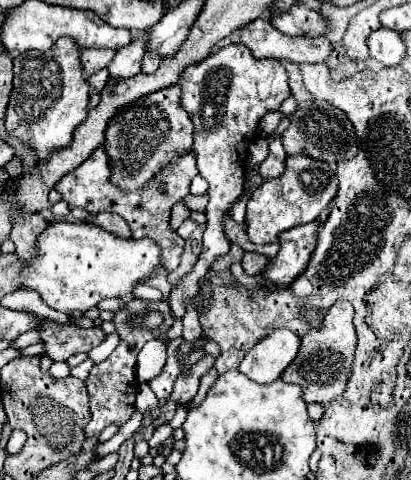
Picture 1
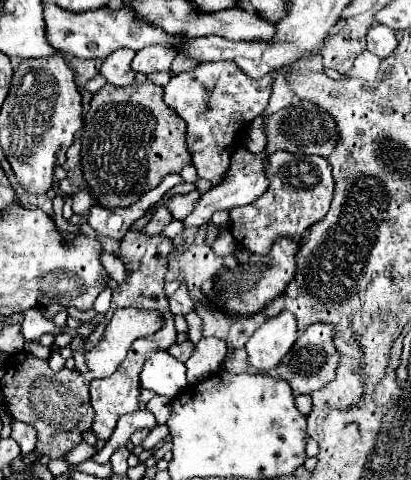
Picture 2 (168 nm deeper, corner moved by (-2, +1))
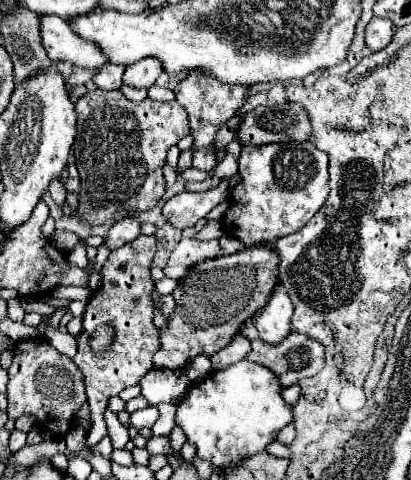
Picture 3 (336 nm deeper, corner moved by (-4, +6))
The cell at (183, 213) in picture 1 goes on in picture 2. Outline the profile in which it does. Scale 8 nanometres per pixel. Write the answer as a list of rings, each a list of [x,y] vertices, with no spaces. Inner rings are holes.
[[[159,207],[153,213],[153,217],[149,219],[149,223],[143,227],[143,233],[147,233],[147,235],[159,235],[163,231],[163,227],[171,223],[171,219],[173,219],[171,211],[167,207]]]

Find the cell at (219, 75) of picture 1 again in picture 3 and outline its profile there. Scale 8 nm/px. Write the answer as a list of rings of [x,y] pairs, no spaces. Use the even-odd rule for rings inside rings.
[[[193,70],[193,72],[189,72],[187,78],[177,82],[175,98],[189,114],[191,136],[195,138],[195,142],[193,142],[193,168],[207,170],[207,172],[217,168],[219,158],[217,158],[217,150],[213,146],[215,136],[223,124],[227,124],[233,116],[237,116],[237,112],[245,104],[247,96],[249,96],[249,86],[223,84],[217,78],[213,78],[211,74],[205,74],[205,70]]]

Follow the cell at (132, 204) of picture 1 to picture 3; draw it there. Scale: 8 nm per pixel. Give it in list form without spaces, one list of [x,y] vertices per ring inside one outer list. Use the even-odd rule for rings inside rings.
[[[139,236],[133,242],[119,246],[113,250],[103,266],[103,288],[99,288],[83,316],[83,330],[77,336],[77,354],[73,362],[85,376],[87,404],[91,408],[91,430],[87,434],[87,444],[95,446],[103,436],[107,436],[105,426],[105,410],[109,406],[109,398],[119,396],[127,386],[139,384],[139,380],[153,368],[153,354],[161,348],[161,334],[153,324],[153,302],[151,294],[155,292],[155,282],[151,278],[153,256],[157,248],[155,236]],[[111,322],[115,326],[115,342],[105,356],[93,356],[89,350],[89,338],[93,330],[101,324]]]

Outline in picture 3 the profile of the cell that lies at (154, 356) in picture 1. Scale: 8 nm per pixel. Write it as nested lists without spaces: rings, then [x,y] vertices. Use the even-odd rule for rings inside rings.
[[[153,368],[141,378],[141,394],[149,404],[157,406],[159,402],[179,402],[191,386],[185,370],[159,370]]]

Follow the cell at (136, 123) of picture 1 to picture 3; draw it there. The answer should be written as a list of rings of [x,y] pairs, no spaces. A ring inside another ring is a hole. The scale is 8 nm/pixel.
[[[97,88],[93,92],[87,92],[83,98],[79,98],[75,110],[77,110],[77,136],[73,144],[73,154],[81,176],[77,216],[89,224],[101,224],[109,218],[135,216],[139,212],[153,208],[165,192],[163,152],[159,154],[159,150],[167,150],[169,134],[177,134],[177,130],[181,132],[181,106],[175,100],[155,102],[151,98],[145,98],[143,102],[135,104],[129,102],[121,94],[121,90]]]

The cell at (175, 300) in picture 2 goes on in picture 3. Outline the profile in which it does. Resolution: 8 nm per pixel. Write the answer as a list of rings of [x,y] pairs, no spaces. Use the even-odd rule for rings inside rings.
[[[167,277],[163,280],[155,281],[155,290],[160,295],[171,294],[177,286],[177,280],[173,280]]]

